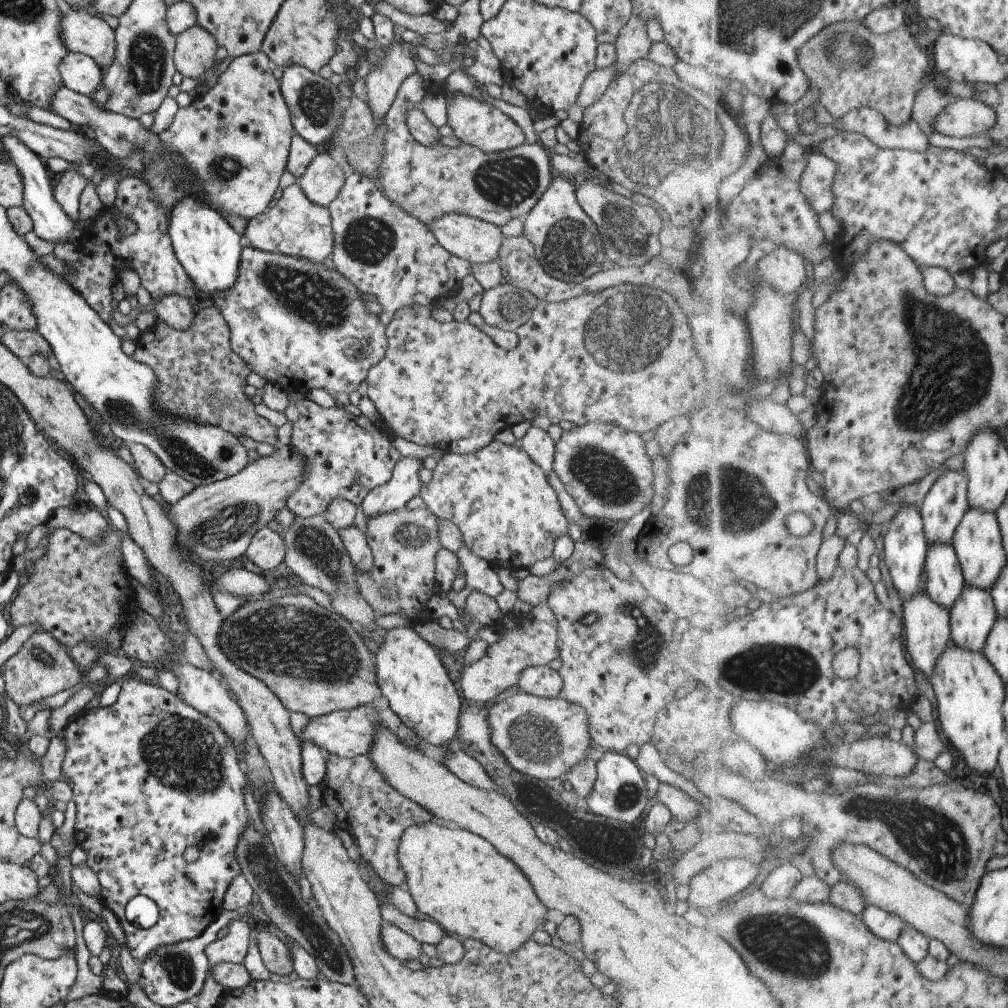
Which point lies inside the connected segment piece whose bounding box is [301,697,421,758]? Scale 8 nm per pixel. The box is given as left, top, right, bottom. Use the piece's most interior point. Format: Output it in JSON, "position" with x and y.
{"position":[345,733]}

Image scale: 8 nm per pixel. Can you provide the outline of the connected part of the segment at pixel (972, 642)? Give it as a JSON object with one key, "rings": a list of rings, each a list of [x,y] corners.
{"rings":[[[967,585],[950,612],[952,643],[965,651],[983,652],[999,618],[990,592]]]}

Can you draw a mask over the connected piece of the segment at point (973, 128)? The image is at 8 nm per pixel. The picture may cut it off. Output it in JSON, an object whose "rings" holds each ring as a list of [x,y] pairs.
{"rings":[[[958,98],[945,107],[935,128],[945,136],[985,136],[997,126],[997,112],[992,105],[976,98]]]}

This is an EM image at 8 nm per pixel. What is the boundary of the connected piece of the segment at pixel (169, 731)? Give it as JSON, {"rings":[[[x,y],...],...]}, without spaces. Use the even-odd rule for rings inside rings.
{"rings":[[[136,677],[123,680],[118,696],[111,705],[105,707],[97,705],[73,715],[58,737],[65,742],[65,754],[63,754],[61,762],[60,775],[73,785],[71,790],[72,800],[75,803],[74,842],[85,853],[87,868],[97,876],[100,884],[100,908],[107,908],[121,925],[123,936],[125,936],[125,946],[129,949],[129,954],[133,960],[140,964],[151,952],[161,946],[199,936],[222,913],[221,903],[227,886],[237,874],[241,873],[239,863],[235,858],[235,848],[241,832],[245,830],[245,826],[249,823],[249,818],[242,796],[243,787],[245,787],[245,775],[231,740],[219,730],[213,720],[209,720],[208,716],[203,716],[191,706],[186,705],[177,698],[176,694],[168,692],[167,688],[163,689],[155,683],[149,684],[149,682],[144,682],[143,679],[138,680]],[[209,834],[213,835],[214,838],[209,840],[207,838]],[[198,842],[203,845],[199,848],[197,859],[194,862],[187,863],[183,859],[185,848],[198,845]],[[137,895],[146,896],[149,900],[153,900],[158,908],[157,922],[146,929],[129,924],[124,916],[125,905]]]}

